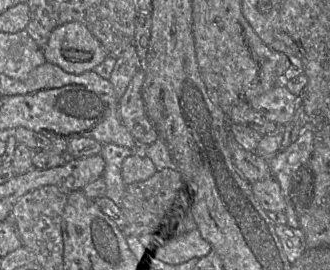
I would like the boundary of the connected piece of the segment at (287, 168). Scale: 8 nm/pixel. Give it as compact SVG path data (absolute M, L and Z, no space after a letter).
M304 130L292 145L268 159L271 175L278 182L281 195L286 202L284 214L287 218L286 225L289 227L299 228L297 216L289 200L291 179L293 174L311 157L314 136L312 130Z

